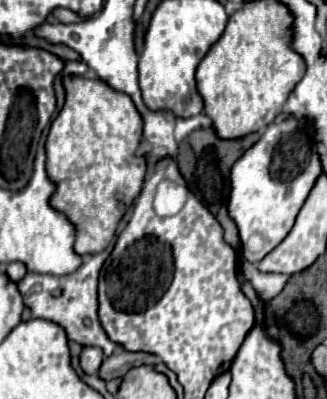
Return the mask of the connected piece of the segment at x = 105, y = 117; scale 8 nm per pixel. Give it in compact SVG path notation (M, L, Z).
M67 75L63 87L65 105L51 123L45 143L45 169L55 183L49 205L75 225L73 249L79 255L91 255L109 245L119 219L141 191L147 165L145 157L135 155L135 151L141 141L143 121L131 97L111 89L101 79Z

